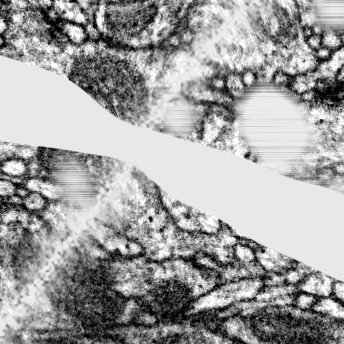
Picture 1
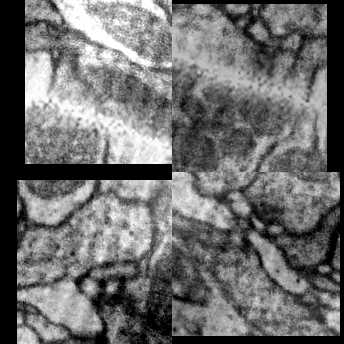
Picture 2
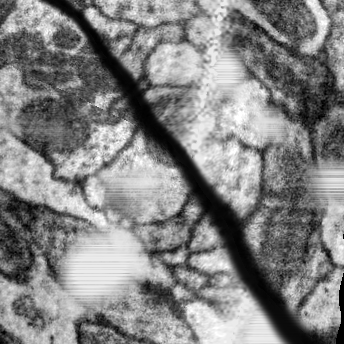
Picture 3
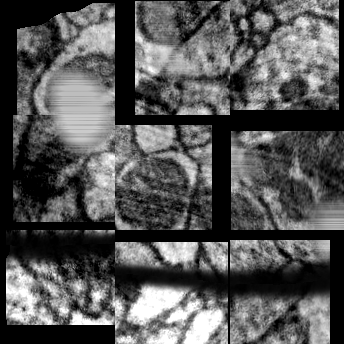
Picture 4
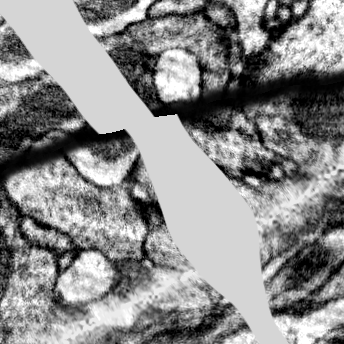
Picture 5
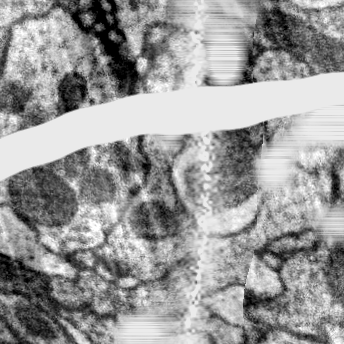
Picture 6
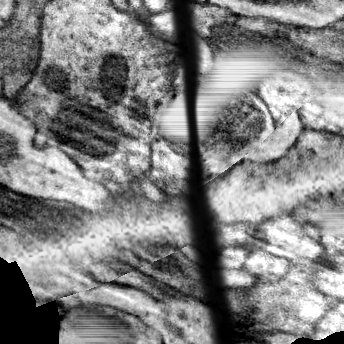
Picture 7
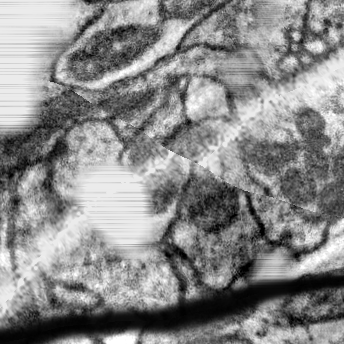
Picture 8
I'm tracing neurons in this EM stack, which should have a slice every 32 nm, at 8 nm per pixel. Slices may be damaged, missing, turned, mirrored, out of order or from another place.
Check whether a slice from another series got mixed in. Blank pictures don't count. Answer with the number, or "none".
1

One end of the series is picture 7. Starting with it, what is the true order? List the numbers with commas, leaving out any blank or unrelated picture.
7, 5, 6, 8, 2, 4, 3

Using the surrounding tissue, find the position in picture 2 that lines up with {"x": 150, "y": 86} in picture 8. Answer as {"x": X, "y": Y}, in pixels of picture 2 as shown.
{"x": 89, "y": 59}

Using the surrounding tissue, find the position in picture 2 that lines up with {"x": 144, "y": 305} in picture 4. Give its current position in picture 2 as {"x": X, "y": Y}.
{"x": 84, "y": 317}

